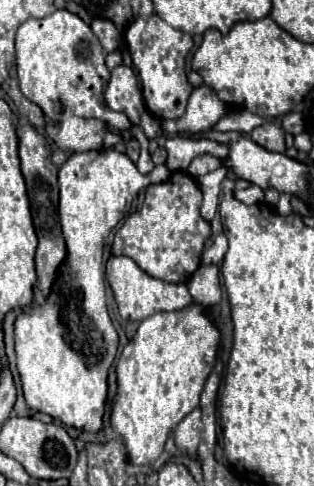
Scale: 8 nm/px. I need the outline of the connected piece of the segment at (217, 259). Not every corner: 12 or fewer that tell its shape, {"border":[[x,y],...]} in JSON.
{"border":[[224,233],[201,255],[201,263],[220,263],[228,249]]}

